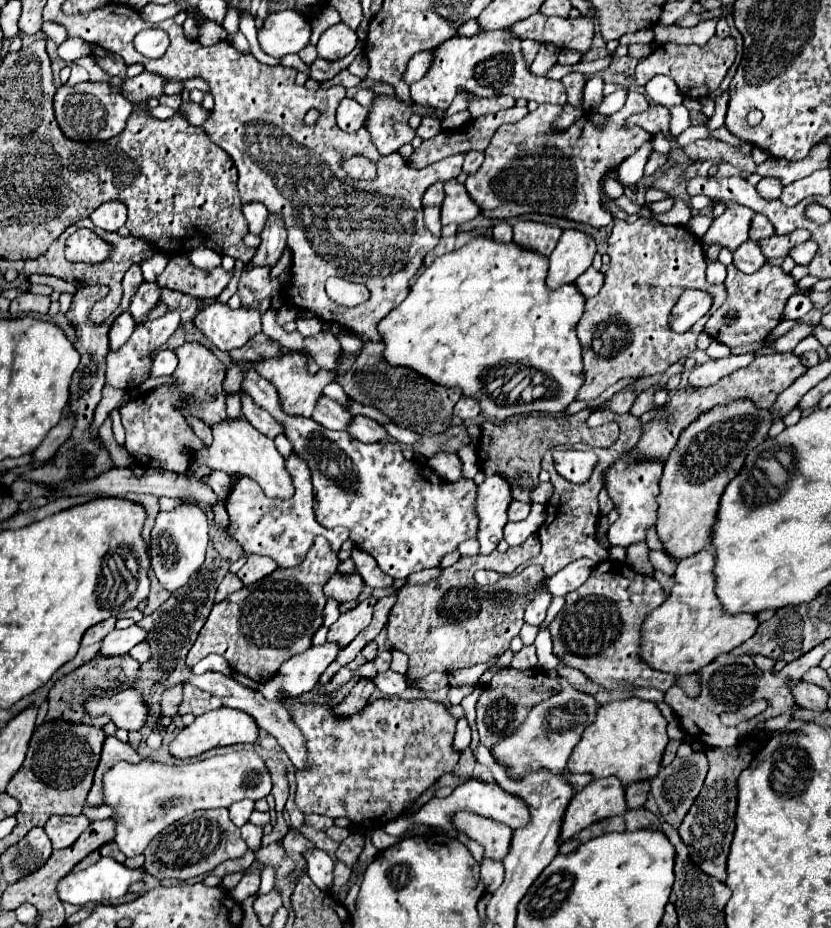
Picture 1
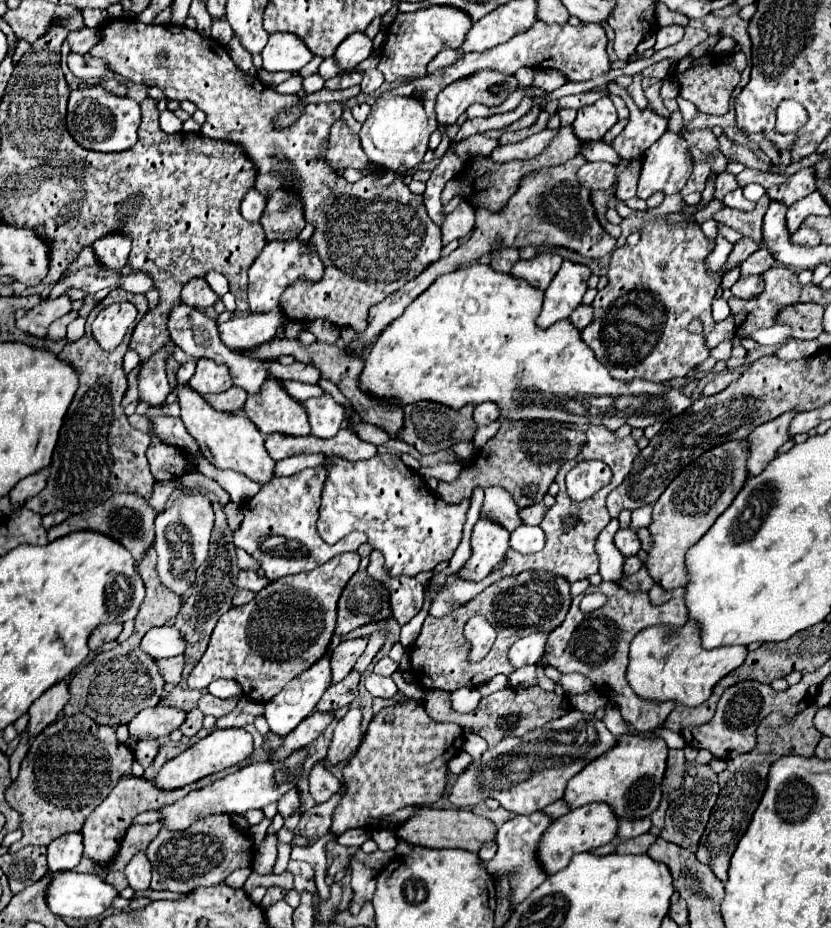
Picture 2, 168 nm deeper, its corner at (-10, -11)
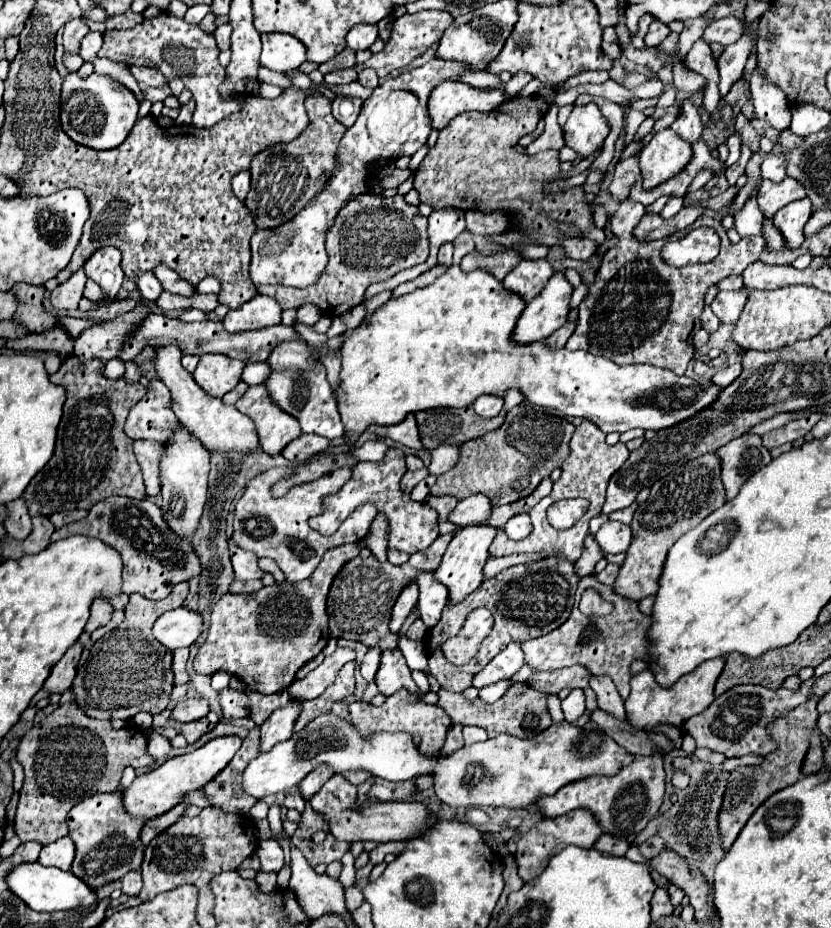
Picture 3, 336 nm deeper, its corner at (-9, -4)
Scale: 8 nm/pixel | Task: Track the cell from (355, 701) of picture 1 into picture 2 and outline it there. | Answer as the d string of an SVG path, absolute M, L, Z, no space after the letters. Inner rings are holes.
M350 708L346 716L336 724L332 742L328 748L328 762L336 764L348 760L362 742L362 710Z

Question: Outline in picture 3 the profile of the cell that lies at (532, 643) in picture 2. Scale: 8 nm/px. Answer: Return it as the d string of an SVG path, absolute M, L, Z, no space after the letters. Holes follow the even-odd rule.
M521 643L509 645L505 651L501 651L489 665L485 665L475 677L473 677L473 687L483 689L487 685L493 685L497 681L509 679L513 673L517 673L523 667L523 651Z

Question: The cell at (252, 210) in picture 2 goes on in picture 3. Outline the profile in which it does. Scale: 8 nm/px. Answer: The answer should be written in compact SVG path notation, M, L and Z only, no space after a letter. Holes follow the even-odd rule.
M241 171L241 173L237 173L237 175L231 179L233 193L237 195L239 201L245 201L245 195L247 195L247 191L249 191L249 183L251 183L249 171Z

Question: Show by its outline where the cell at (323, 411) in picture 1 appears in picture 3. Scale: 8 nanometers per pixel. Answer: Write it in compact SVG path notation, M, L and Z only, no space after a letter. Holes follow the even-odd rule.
M301 339L285 341L273 347L273 351L267 357L267 363L271 367L271 373L265 379L269 399L279 409L295 417L303 433L315 433L327 439L335 439L343 435L343 423L337 411L337 401L333 397L331 385L325 377L325 367L321 361L311 357L311 347L305 341Z

